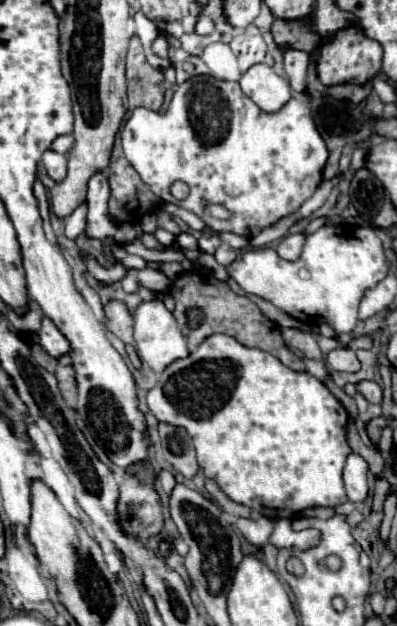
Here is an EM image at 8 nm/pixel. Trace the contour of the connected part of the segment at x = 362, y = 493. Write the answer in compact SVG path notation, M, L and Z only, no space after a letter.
M352 453L346 459L346 467L344 467L344 485L346 485L346 493L348 499L358 503L364 501L368 495L368 463Z

